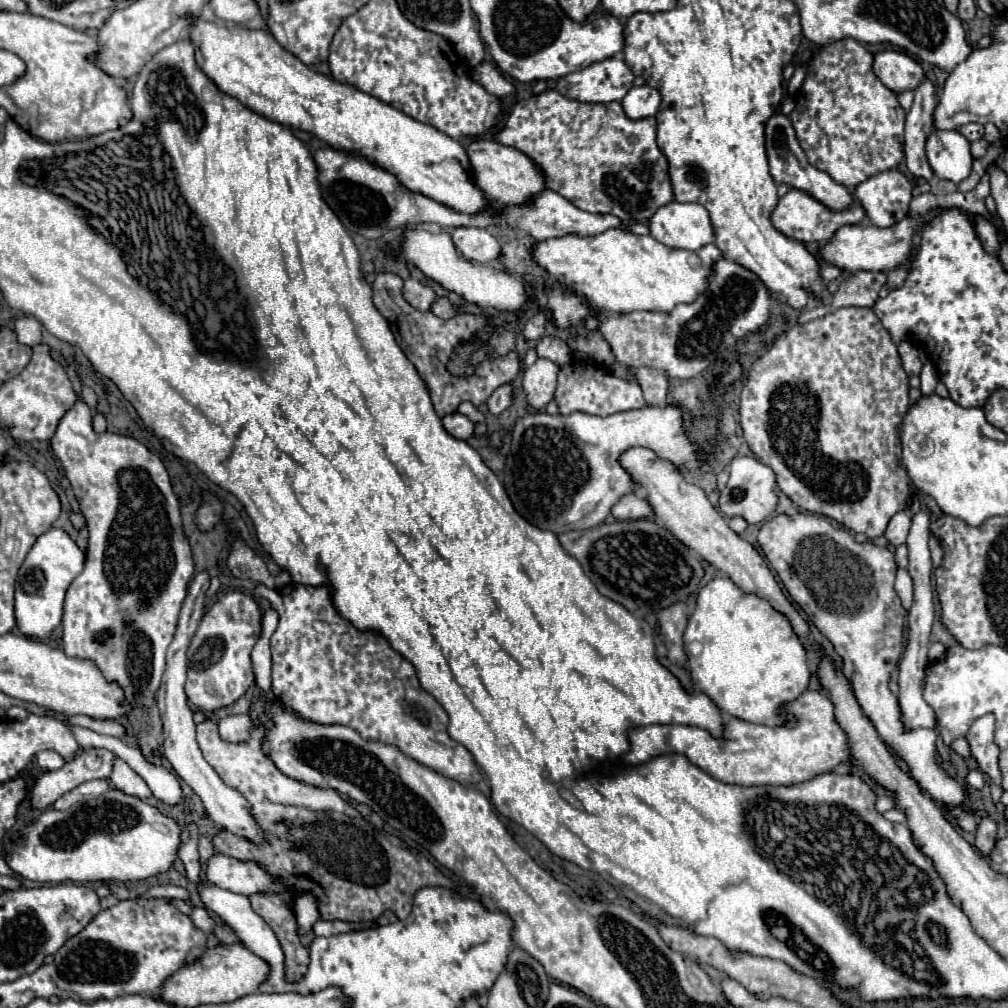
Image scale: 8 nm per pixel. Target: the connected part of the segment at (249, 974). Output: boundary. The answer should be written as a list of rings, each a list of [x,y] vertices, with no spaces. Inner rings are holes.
[[[242,943],[218,945],[214,949],[206,949],[192,965],[186,965],[172,977],[168,977],[158,997],[178,1007],[198,1007],[204,1003],[230,1003],[244,995],[256,993],[258,985],[266,981],[268,973],[270,965],[266,965],[266,961],[262,961],[260,957],[254,957],[254,953],[250,953],[250,949],[246,949]]]

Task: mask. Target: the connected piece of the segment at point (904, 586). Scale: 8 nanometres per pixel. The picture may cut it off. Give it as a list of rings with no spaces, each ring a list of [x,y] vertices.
[[[898,569],[898,575],[896,575],[896,593],[902,601],[902,607],[904,609],[910,609],[912,605],[912,577],[906,569]]]

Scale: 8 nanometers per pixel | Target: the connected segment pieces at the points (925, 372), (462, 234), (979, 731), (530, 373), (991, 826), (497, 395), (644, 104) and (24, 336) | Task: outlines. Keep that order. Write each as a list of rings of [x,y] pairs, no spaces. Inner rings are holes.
[[[924,363],[922,373],[920,373],[920,379],[922,379],[922,387],[920,387],[922,393],[924,393],[924,395],[934,393],[934,387],[936,387],[936,383],[938,383],[938,371],[934,369],[932,363]]]
[[[456,227],[452,231],[452,241],[468,261],[490,263],[500,255],[500,243],[488,229]]]
[[[988,713],[980,719],[976,719],[966,735],[972,757],[978,761],[980,769],[992,777],[996,785],[1000,785],[1000,767],[998,767],[998,755],[1000,749],[994,745],[994,715]]]
[[[536,359],[536,363],[524,371],[522,387],[530,407],[544,409],[554,399],[558,369],[550,359]]]
[[[984,817],[978,825],[978,831],[976,831],[976,849],[982,853],[982,855],[990,855],[992,847],[996,843],[996,823],[990,819],[990,817]]]
[[[511,384],[501,385],[487,400],[488,410],[493,415],[499,415],[512,404],[513,399],[514,392]]]
[[[648,85],[632,87],[630,93],[626,93],[626,97],[622,99],[622,107],[630,119],[652,117],[660,107],[660,93],[658,89]]]
[[[34,317],[18,319],[18,337],[20,337],[20,343],[26,343],[30,347],[38,345],[42,339],[42,327],[40,327],[38,319],[34,319]]]

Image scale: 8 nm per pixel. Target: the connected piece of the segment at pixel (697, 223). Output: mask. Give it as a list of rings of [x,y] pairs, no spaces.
[[[674,199],[670,205],[658,207],[648,227],[654,239],[676,249],[698,251],[714,241],[708,211],[698,203],[680,203]]]

